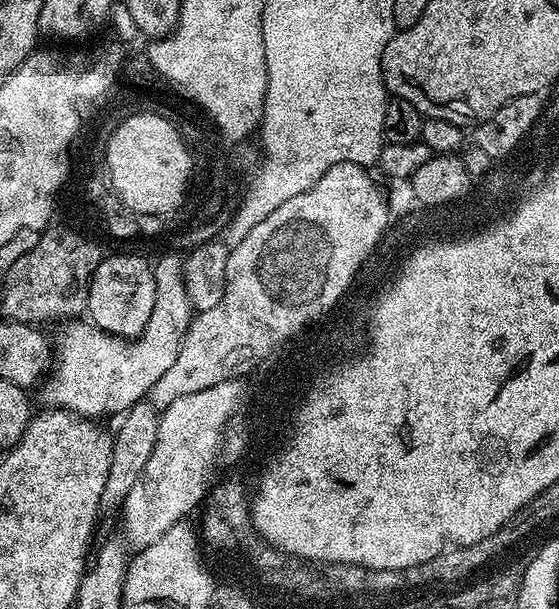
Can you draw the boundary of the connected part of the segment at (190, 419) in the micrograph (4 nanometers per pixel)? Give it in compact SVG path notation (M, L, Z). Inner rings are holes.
M217 383L206 391L194 391L194 395L182 395L174 399L160 413L160 426L158 427L158 443L154 443L154 451L150 451L150 460L146 467L142 467L142 475L138 475L138 483L130 491L130 495L123 503L122 514L124 513L124 534L123 540L127 542L133 550L145 549L154 539L158 539L170 527L181 524L184 517L196 504L207 498L210 486L214 477L212 472L216 469L216 457L221 456L222 446L219 443L221 438L221 426L224 425L225 418L237 406L238 388L237 385L221 385Z

